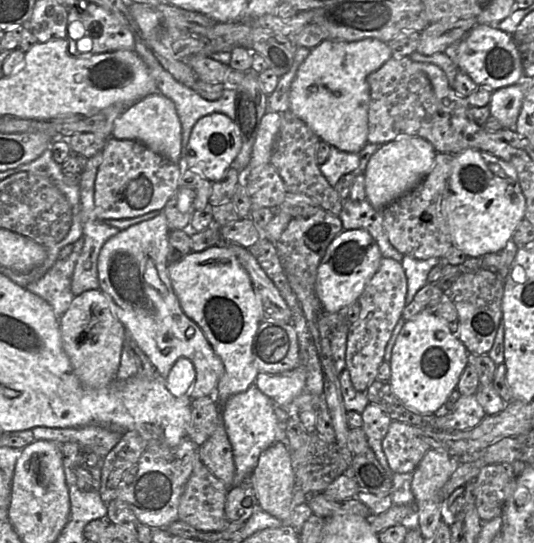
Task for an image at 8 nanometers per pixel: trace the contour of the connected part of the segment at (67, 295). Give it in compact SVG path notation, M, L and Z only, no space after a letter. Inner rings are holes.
M83 237L73 244L73 251L70 255L58 258L41 278L25 287L31 293L47 301L59 319L75 297L71 291L71 280L84 245Z

